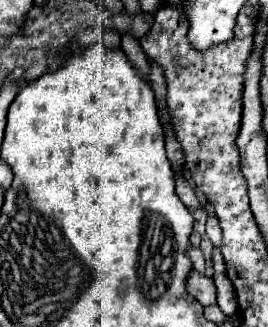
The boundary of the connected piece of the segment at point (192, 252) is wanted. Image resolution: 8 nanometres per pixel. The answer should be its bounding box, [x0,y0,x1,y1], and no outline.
[188,247,205,273]

